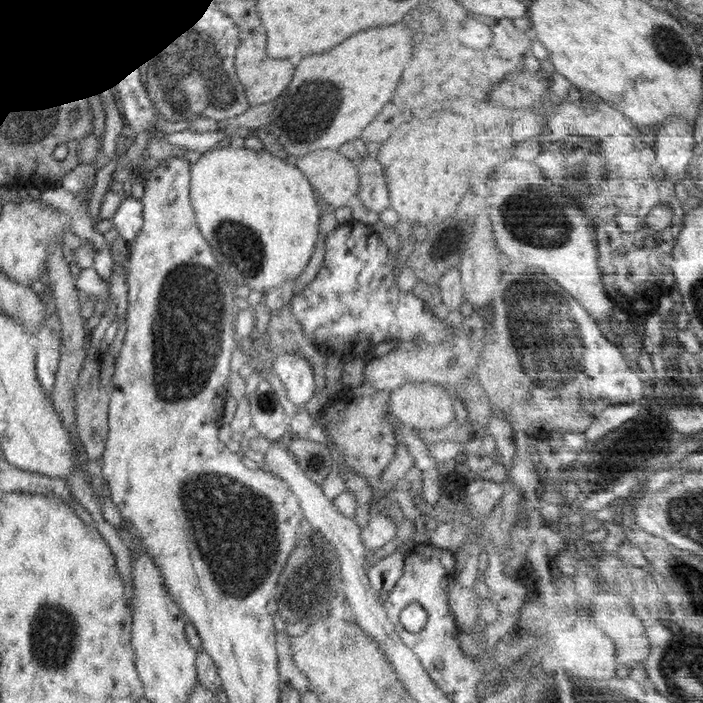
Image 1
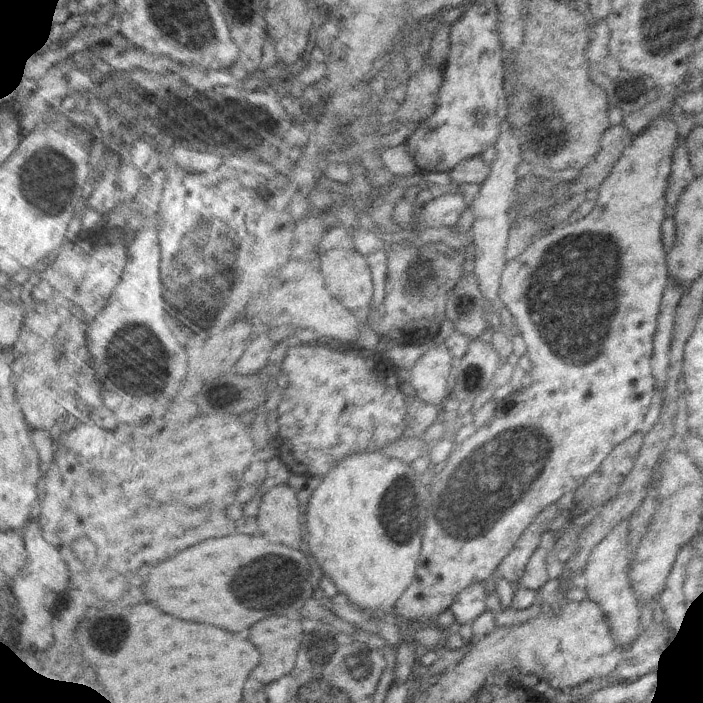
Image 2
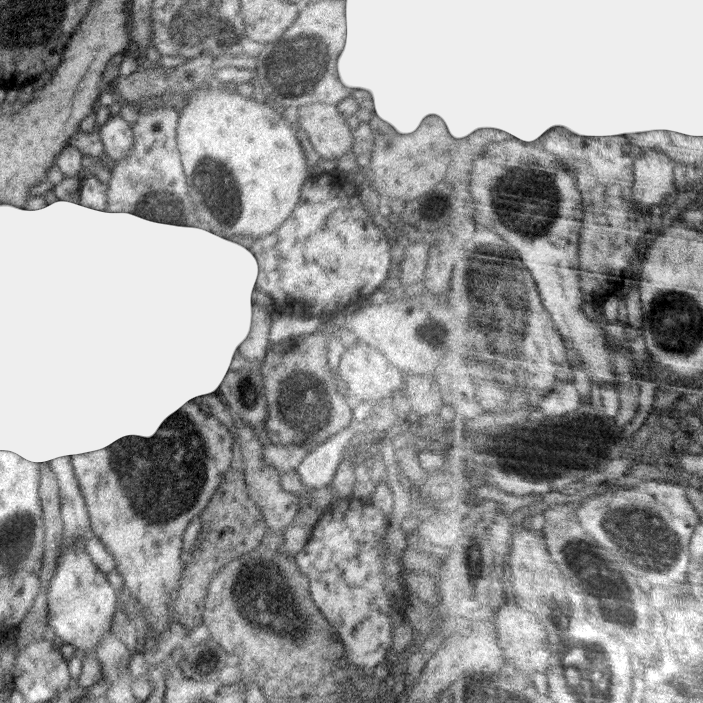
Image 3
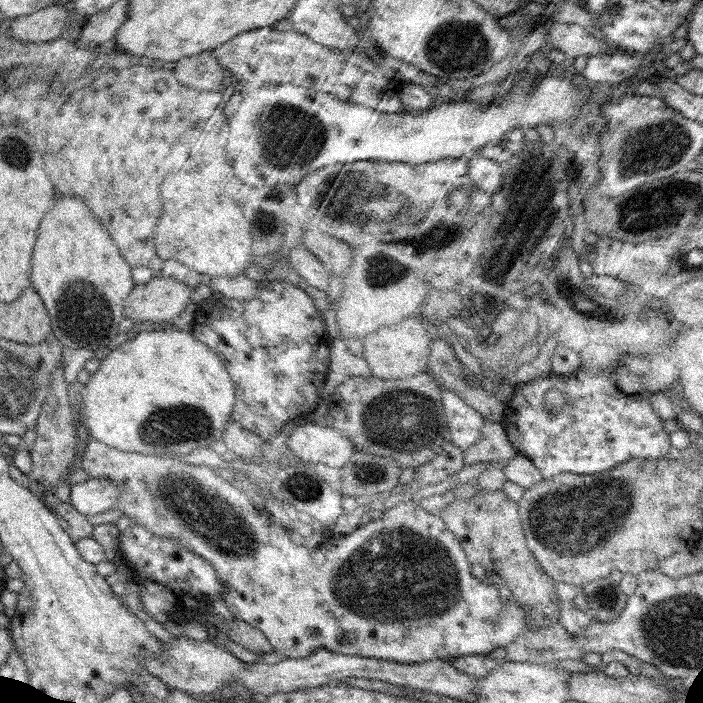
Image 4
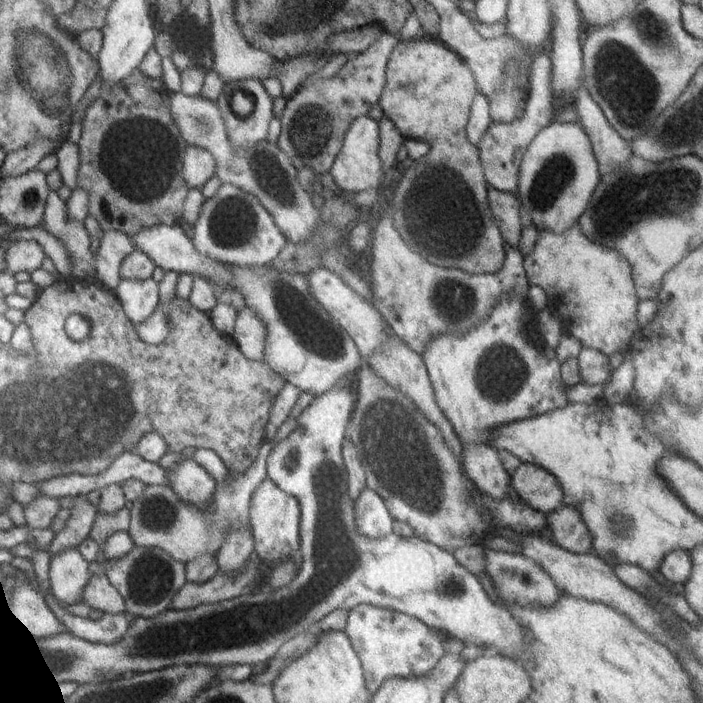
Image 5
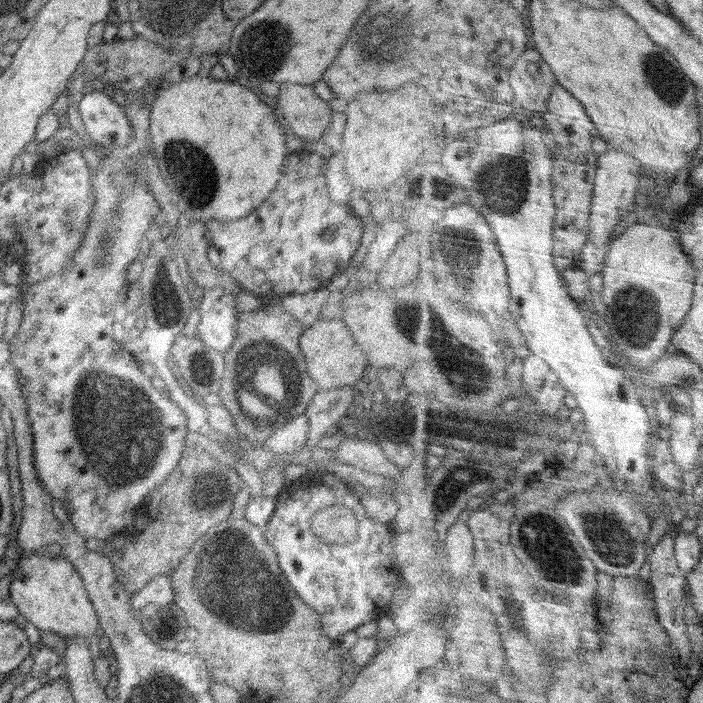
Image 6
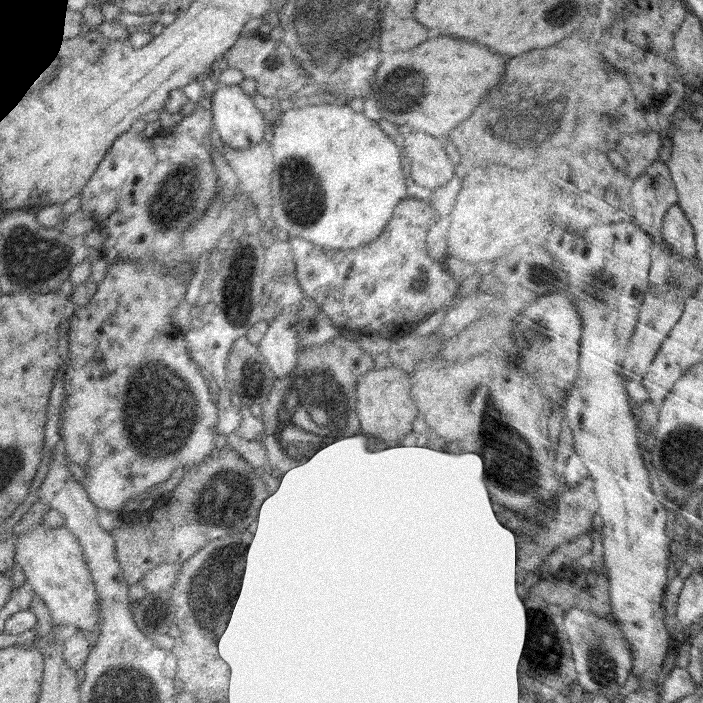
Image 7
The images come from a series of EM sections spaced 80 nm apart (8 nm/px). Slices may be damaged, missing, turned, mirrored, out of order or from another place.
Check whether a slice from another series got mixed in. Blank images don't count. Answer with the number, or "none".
5

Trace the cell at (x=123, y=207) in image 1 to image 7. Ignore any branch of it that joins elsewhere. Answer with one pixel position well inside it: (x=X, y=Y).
(x=242, y=126)

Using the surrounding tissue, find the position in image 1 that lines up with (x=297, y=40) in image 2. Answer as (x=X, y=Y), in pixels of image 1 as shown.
(x=606, y=570)

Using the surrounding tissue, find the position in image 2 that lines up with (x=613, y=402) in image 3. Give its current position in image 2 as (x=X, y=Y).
(x=143, y=138)

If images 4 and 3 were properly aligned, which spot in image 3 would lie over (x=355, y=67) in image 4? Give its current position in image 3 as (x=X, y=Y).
(x=619, y=237)

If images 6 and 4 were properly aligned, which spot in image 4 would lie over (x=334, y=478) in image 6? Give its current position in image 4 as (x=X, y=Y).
(x=515, y=388)

